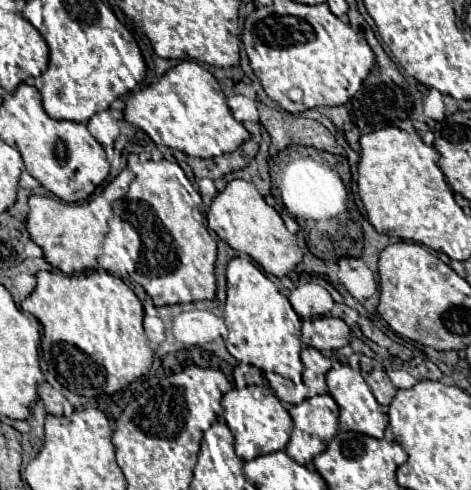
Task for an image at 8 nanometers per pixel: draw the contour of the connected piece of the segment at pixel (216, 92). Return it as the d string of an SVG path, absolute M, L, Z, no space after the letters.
M195 60L177 64L165 72L157 84L131 94L125 100L123 114L129 124L141 128L151 140L155 140L155 144L165 144L169 148L185 152L187 156L221 156L235 152L245 140L249 140L249 132L243 128L243 124L233 120L225 94L215 76Z

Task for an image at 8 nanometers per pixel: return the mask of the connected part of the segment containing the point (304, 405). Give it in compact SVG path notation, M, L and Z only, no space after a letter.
M323 394L323 396L307 398L301 404L289 406L289 414L293 418L293 432L291 432L291 440L287 442L285 452L299 464L309 464L317 454L321 454L327 448L327 444L337 434L339 406L329 394Z

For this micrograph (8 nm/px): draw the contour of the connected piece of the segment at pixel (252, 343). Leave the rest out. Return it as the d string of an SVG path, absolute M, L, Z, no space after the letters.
M233 258L227 266L227 302L223 310L223 320L227 326L227 350L229 354L245 364L253 364L263 372L275 372L283 378L293 380L295 384L302 381L303 364L301 354L301 318L291 308L287 296L249 260L249 258Z

